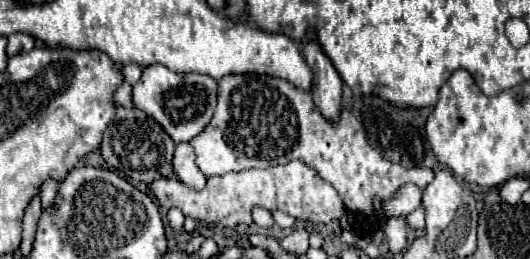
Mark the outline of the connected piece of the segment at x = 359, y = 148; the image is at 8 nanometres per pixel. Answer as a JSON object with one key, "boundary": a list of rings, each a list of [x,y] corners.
{"boundary":[[[226,75],[218,81],[218,105],[210,125],[192,139],[196,149],[196,165],[212,175],[226,175],[230,171],[246,171],[252,167],[274,167],[294,159],[308,163],[326,183],[336,187],[346,213],[352,213],[352,225],[356,229],[376,229],[378,219],[384,217],[384,209],[376,203],[384,203],[394,193],[414,183],[426,187],[434,179],[432,169],[412,167],[406,169],[400,163],[384,159],[366,141],[362,123],[342,107],[338,121],[328,121],[312,101],[312,95],[298,91],[284,79],[268,75]]]}

